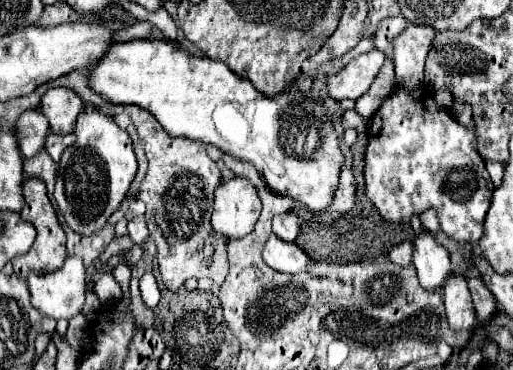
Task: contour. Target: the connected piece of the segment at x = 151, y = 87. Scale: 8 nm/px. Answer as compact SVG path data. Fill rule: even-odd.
M157 39L111 43L107 55L103 55L95 65L91 65L89 87L109 103L139 105L147 109L149 113L153 113L153 117L157 117L161 127L175 137L187 137L205 145L213 145L233 159L251 163L273 193L293 197L313 211L323 211L333 199L343 161L343 155L339 151L339 139L325 109L299 91L287 91L273 97L263 95L251 83L239 79L227 65L211 61L207 57L193 57L185 49L175 47L169 41ZM311 129L317 131L319 145L315 147L315 151L305 151L303 143Z

